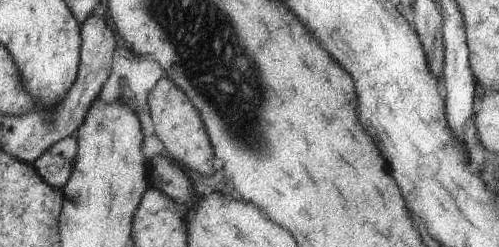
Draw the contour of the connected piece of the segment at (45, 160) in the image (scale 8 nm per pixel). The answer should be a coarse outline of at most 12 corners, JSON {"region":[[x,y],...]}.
{"region":[[46,151],[33,166],[44,182],[64,191],[75,158]]}

